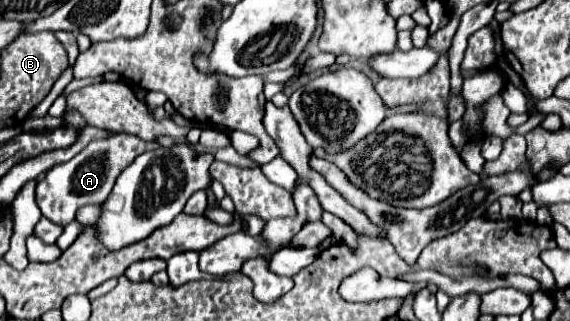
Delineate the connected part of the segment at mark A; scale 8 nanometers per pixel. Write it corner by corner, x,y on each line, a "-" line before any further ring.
108,135
104,139
90,141
76,157
66,163
54,165
42,181
36,185
36,203
42,215
58,225
68,225
74,221
74,215
84,205
98,205
110,195
118,175
140,155
146,151
158,149
160,143
146,143
134,135

